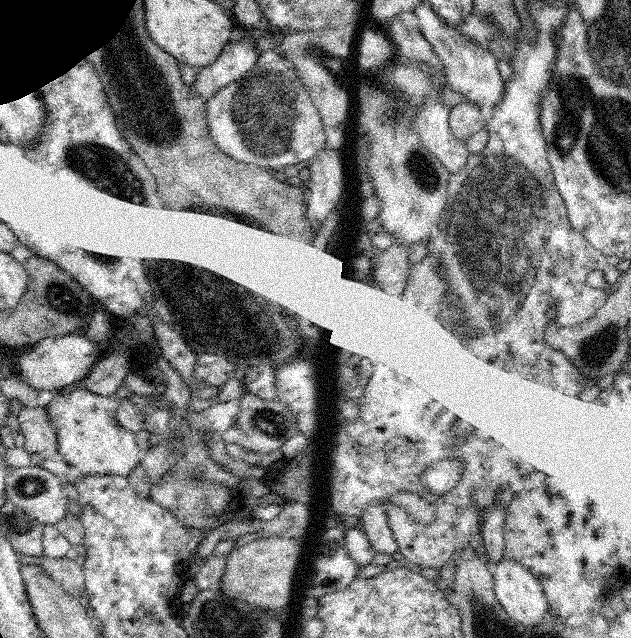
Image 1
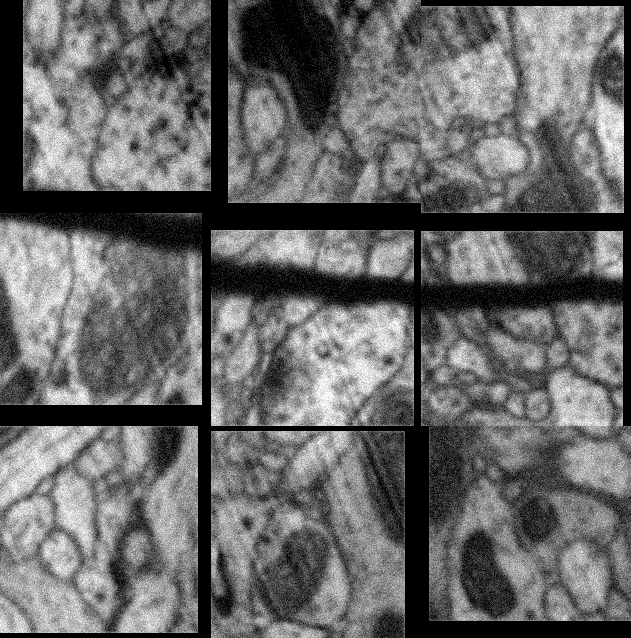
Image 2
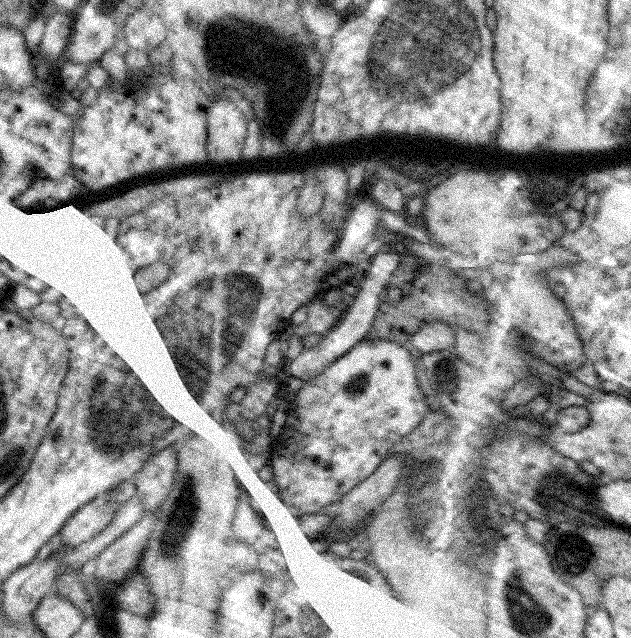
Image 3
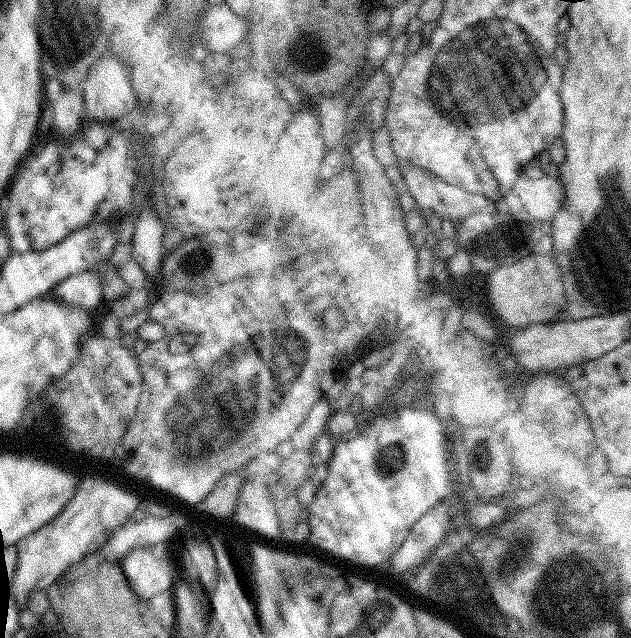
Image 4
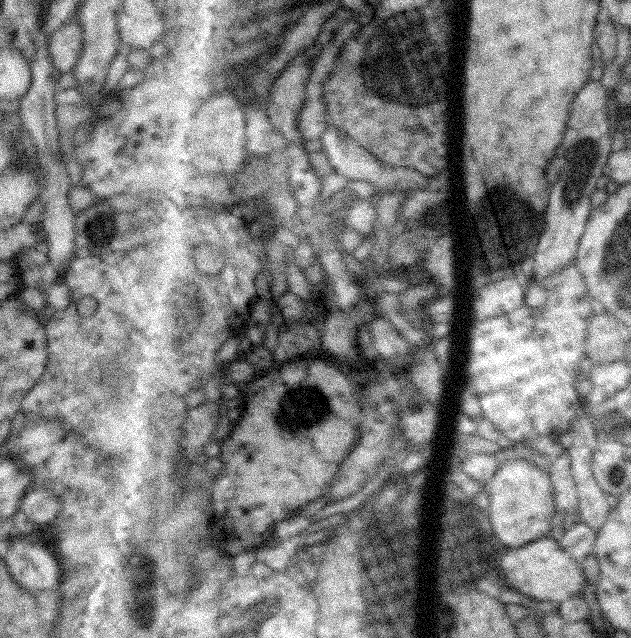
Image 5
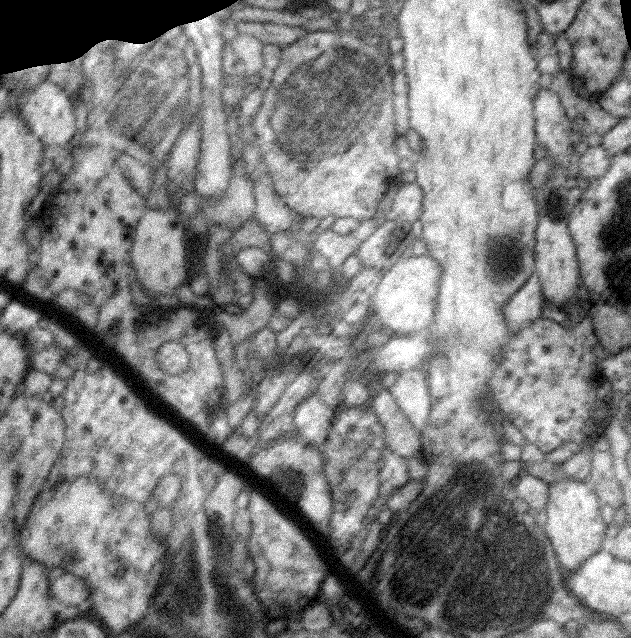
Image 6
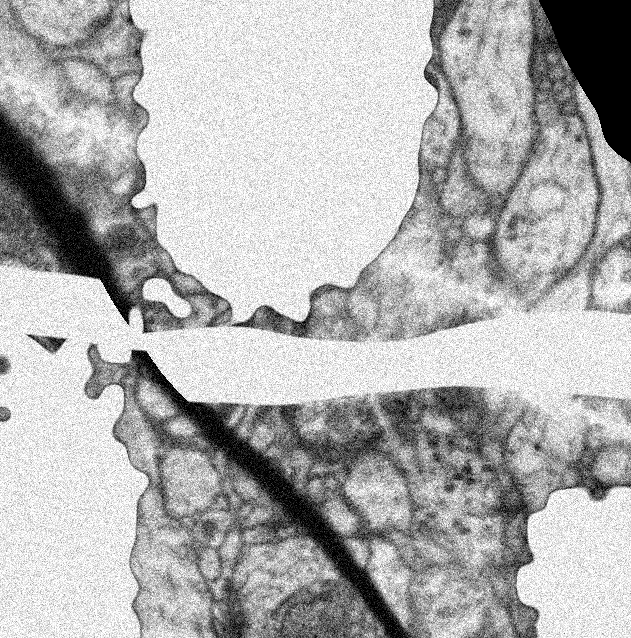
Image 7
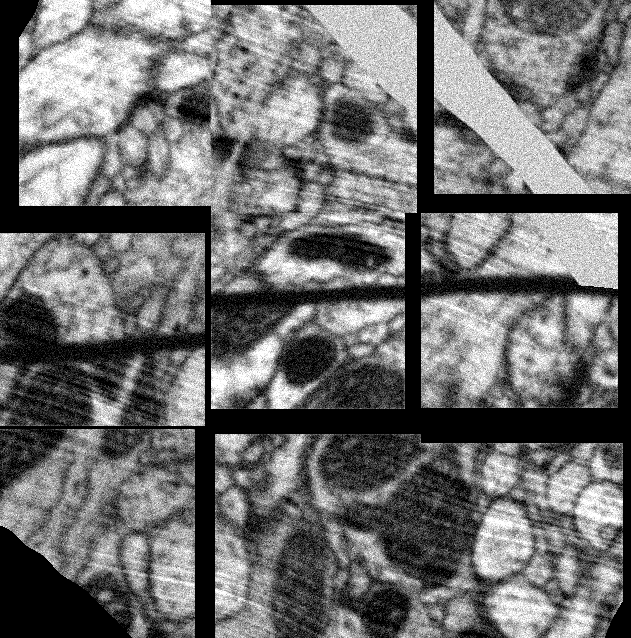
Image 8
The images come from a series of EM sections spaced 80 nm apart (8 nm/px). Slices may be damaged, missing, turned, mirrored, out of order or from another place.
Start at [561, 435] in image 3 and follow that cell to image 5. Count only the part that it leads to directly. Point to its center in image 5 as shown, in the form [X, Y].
[523, 504]

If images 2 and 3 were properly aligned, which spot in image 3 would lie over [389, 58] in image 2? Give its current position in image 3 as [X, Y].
[370, 62]

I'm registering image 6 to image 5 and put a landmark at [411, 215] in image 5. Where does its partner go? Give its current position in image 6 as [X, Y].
[355, 266]

